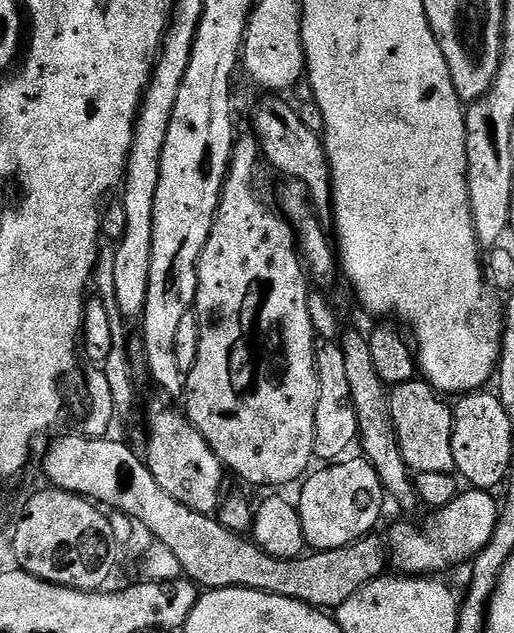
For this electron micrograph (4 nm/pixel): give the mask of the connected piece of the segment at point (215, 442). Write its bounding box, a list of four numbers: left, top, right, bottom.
[184,138,318,489]

